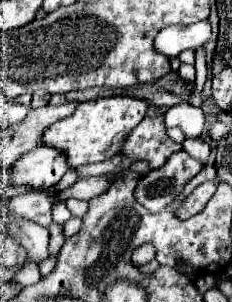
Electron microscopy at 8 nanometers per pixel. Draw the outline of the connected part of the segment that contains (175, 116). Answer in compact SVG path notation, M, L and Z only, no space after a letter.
M179 103L165 111L165 129L179 127L185 137L201 137L205 129L205 113L201 107Z

